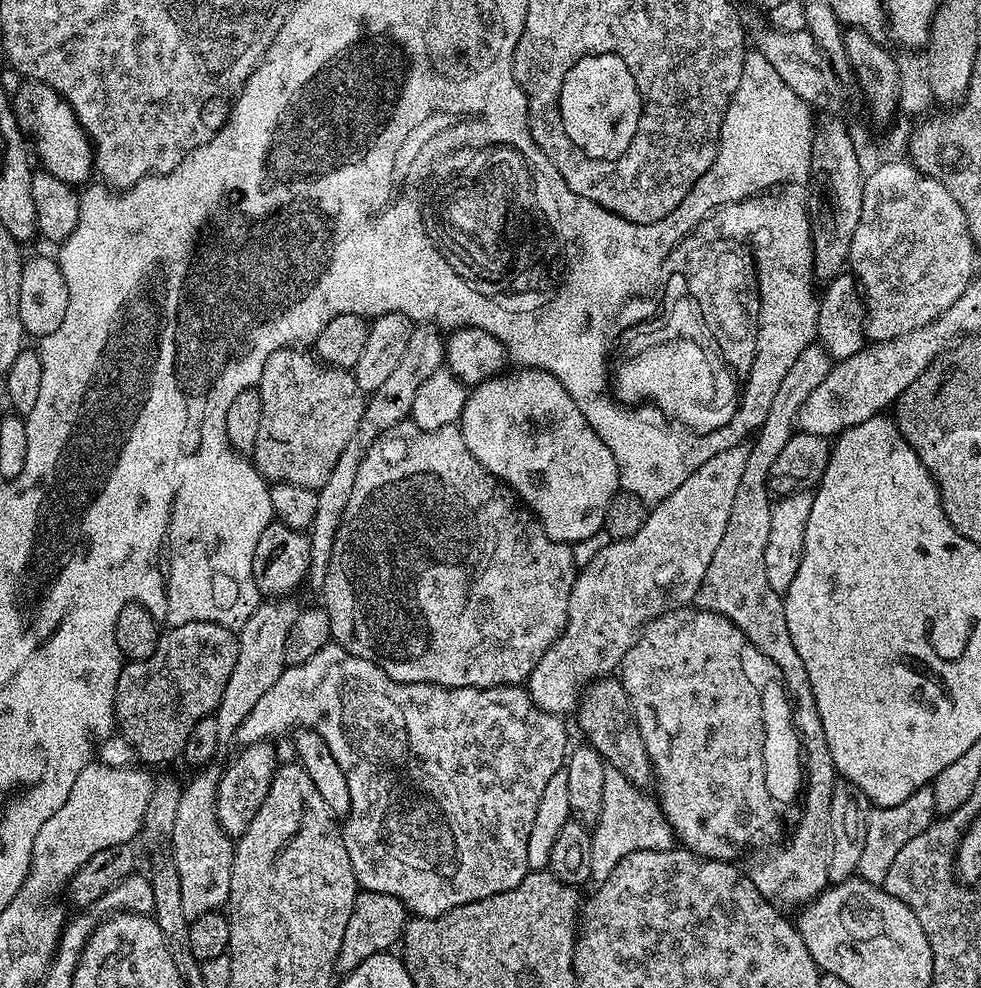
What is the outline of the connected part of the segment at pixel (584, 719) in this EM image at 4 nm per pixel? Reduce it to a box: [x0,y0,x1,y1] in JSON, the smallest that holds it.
[574,678,654,790]

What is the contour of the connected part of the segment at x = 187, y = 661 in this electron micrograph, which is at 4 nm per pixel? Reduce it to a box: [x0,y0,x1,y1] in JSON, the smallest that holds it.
[116,620,239,764]

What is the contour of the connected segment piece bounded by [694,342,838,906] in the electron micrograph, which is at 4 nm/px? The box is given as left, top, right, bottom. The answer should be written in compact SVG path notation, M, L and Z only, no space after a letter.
M814 342L798 354L798 359L794 361L794 366L786 370L786 378L782 378L781 385L770 410L766 414L766 422L756 429L754 439L750 444L750 458L746 458L746 471L738 485L738 490L734 493L734 506L730 506L730 522L726 522L726 534L722 534L722 543L718 545L718 550L714 550L714 558L710 558L710 566L706 566L706 578L702 578L702 586L696 592L694 601L695 607L706 612L717 612L724 616L734 626L742 630L745 641L764 660L774 665L778 676L783 680L783 685L791 697L792 720L796 725L802 741L802 752L806 757L806 787L802 792L802 803L804 802L804 817L800 820L800 825L796 828L796 833L792 836L792 841L785 848L780 848L777 852L768 852L765 856L756 856L752 860L752 865L746 868L746 874L754 882L754 886L759 892L763 892L767 900L775 902L777 905L796 904L803 906L808 901L813 900L819 892L828 887L828 854L830 851L830 841L828 838L828 827L830 826L830 802L834 798L834 786L838 779L838 773L834 762L830 758L830 746L826 746L826 730L822 730L822 717L818 714L818 706L814 702L814 690L810 690L810 674L806 674L806 665L802 658L798 658L798 650L794 650L794 642L790 639L790 630L786 630L786 614L784 613L784 601L782 596L770 588L769 579L766 578L766 546L770 533L770 520L773 497L768 490L768 475L774 466L774 461L778 454L786 447L786 442L794 435L798 410L802 410L802 402L810 398L810 393L826 379L826 374L830 374L833 366L833 359L828 355L825 348L821 348L819 343Z

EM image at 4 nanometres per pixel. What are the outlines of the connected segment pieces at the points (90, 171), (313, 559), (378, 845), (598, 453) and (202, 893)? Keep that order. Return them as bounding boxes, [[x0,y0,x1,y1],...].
[[14,82,94,186],[306,322,446,586],[234,642,570,917],[458,367,621,542],[170,767,234,918]]

